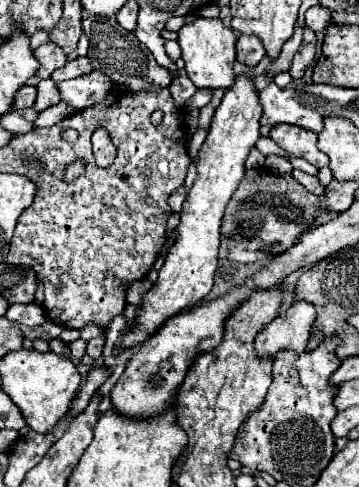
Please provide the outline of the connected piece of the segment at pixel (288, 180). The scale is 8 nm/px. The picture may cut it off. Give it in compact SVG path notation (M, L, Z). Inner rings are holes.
M261 169L247 171L247 179L239 183L221 221L221 257L253 263L287 251L319 215L319 207L319 197L299 185L293 175L273 175Z

